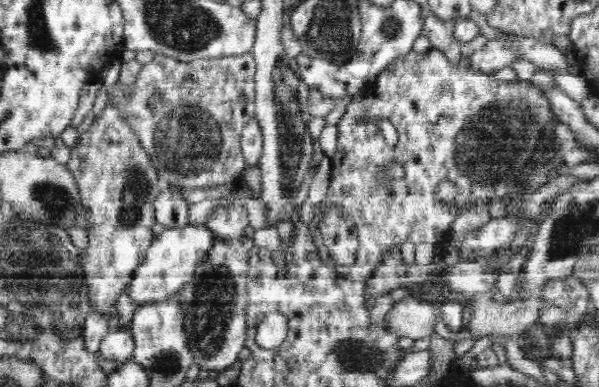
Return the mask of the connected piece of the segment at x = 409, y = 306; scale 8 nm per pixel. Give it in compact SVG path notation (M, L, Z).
M416 295L402 299L386 314L384 323L392 333L414 341L430 337L442 316L439 303L420 300Z

